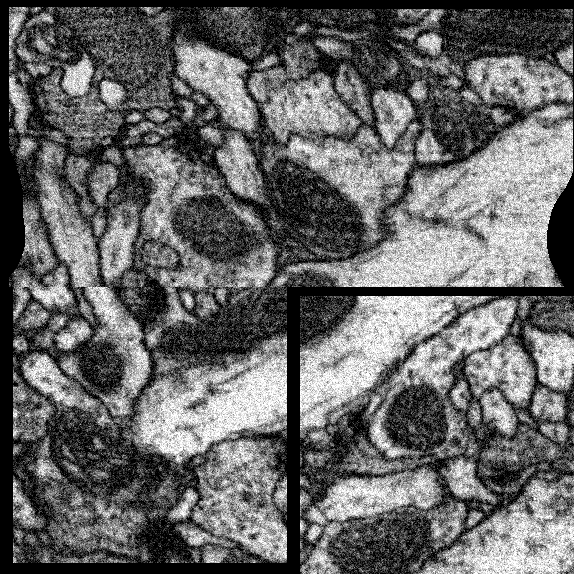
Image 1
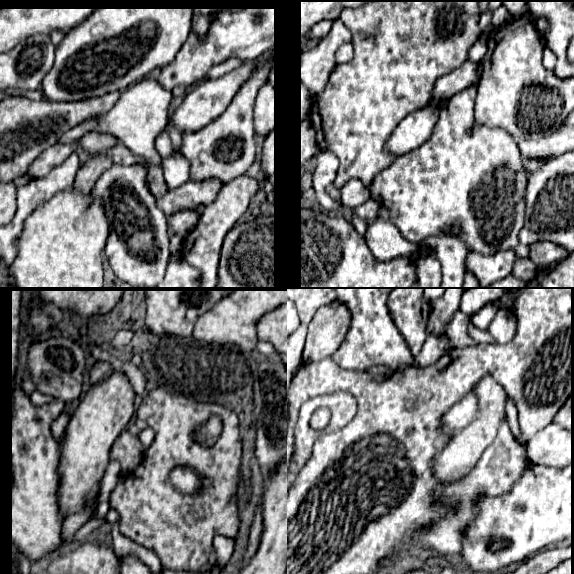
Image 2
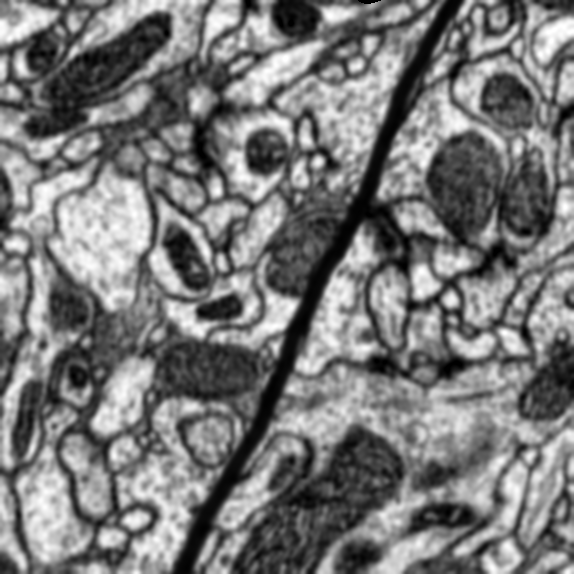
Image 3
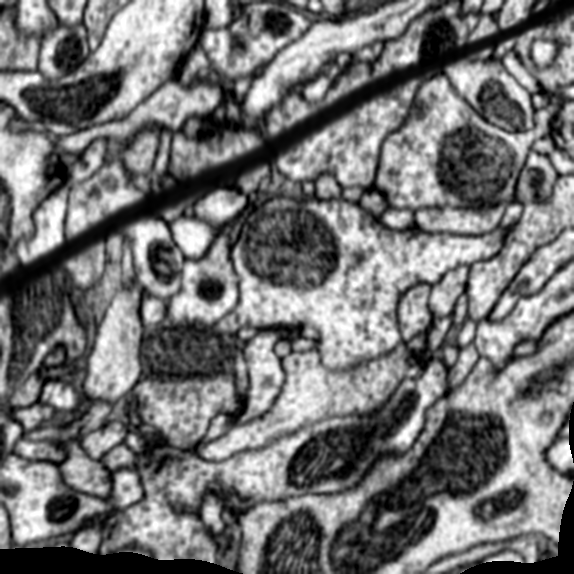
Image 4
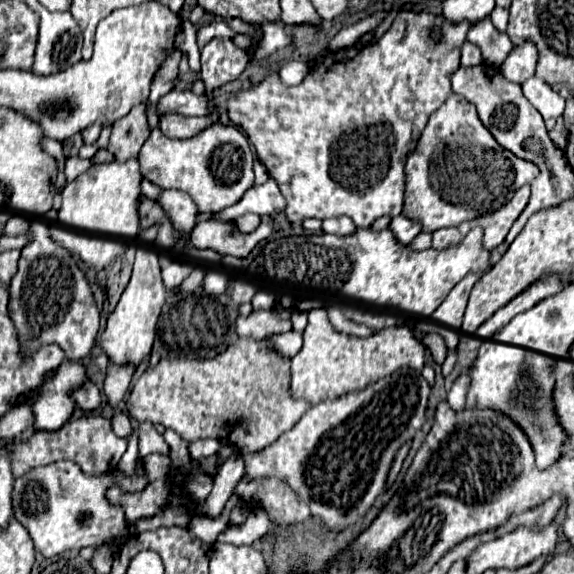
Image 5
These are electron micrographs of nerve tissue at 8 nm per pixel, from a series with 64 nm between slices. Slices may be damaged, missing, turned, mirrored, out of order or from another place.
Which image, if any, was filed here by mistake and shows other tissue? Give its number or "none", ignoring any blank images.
1

